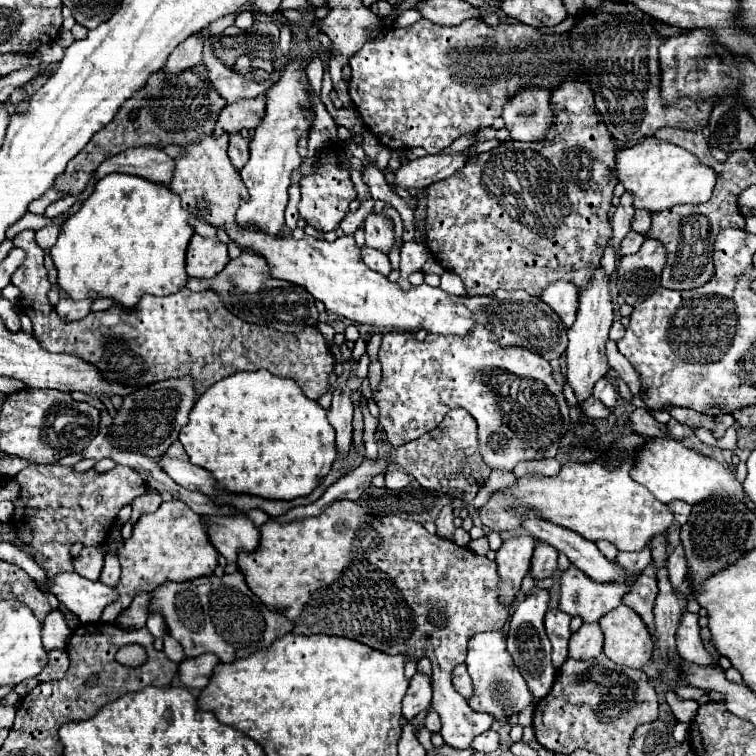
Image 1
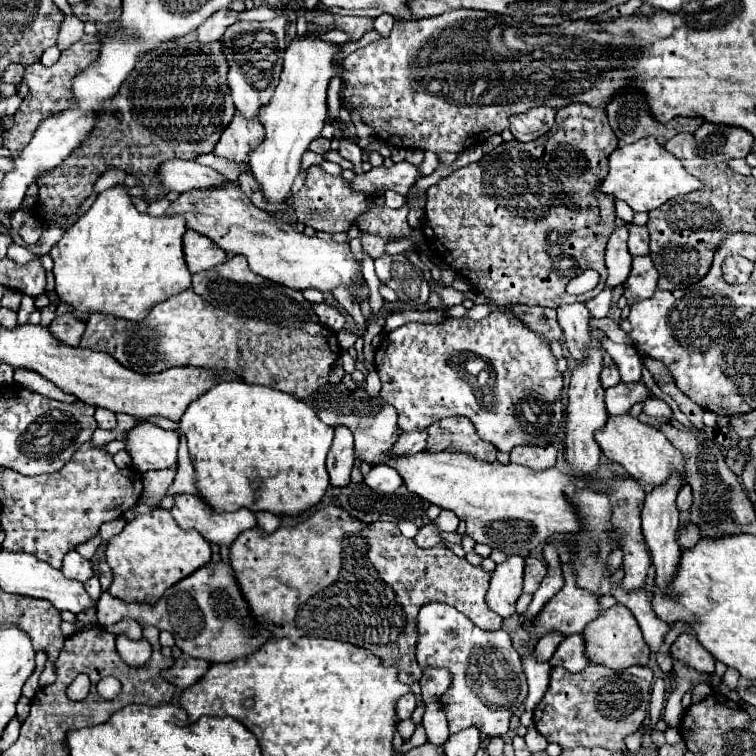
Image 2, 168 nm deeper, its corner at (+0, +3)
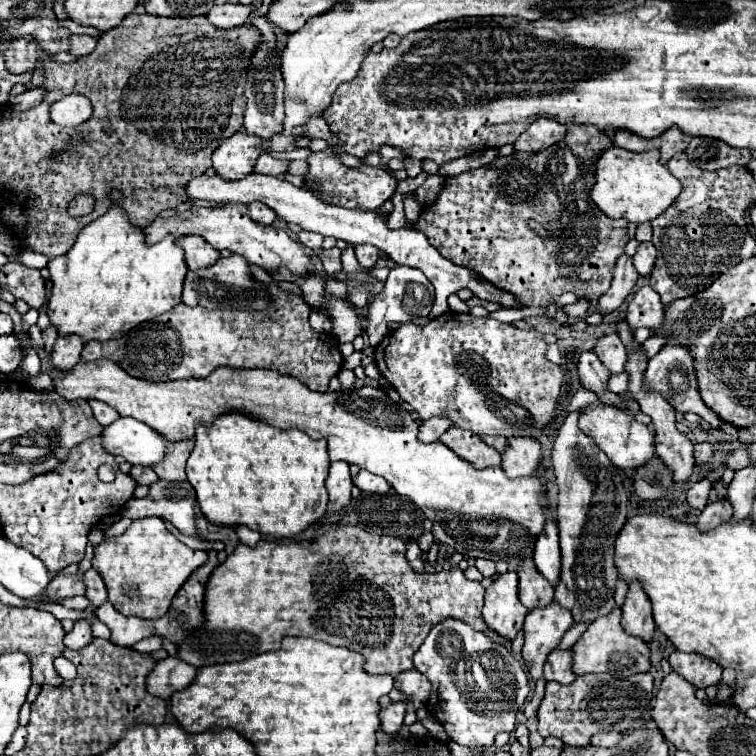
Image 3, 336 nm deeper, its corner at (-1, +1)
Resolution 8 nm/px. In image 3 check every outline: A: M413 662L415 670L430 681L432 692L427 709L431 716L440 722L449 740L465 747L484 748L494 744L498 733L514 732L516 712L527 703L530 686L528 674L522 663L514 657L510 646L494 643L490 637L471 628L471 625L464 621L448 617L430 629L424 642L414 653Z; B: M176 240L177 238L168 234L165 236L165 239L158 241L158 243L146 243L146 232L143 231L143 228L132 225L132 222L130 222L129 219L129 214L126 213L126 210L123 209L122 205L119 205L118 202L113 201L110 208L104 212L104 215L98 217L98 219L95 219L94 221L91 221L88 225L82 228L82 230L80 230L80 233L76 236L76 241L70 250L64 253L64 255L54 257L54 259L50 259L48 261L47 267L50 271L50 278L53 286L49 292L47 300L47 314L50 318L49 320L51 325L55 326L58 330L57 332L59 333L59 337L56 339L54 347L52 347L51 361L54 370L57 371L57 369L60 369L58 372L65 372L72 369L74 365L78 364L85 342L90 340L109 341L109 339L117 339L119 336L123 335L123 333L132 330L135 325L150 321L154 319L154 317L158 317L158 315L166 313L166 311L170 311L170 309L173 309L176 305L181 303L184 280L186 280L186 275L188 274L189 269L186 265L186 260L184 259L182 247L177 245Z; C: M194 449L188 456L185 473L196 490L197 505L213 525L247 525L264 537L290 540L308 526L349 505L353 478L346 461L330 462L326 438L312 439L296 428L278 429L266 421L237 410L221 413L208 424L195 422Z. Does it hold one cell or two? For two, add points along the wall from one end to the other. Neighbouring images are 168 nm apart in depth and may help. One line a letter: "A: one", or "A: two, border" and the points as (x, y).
A: one
B: two, border (59, 335), (74, 333), (85, 341)
C: two, border (331, 462), (324, 482), (328, 494), (327, 513)

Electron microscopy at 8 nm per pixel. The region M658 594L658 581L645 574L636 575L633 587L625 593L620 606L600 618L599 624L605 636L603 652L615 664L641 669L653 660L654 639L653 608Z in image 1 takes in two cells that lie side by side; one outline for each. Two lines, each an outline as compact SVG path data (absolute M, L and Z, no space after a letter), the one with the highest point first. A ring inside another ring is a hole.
M645 574L636 575L633 587L623 596L622 604L633 608L654 635L653 608L658 594L658 581Z
M621 603L600 618L599 624L605 636L603 652L612 662L641 669L653 660L654 635L633 608Z

